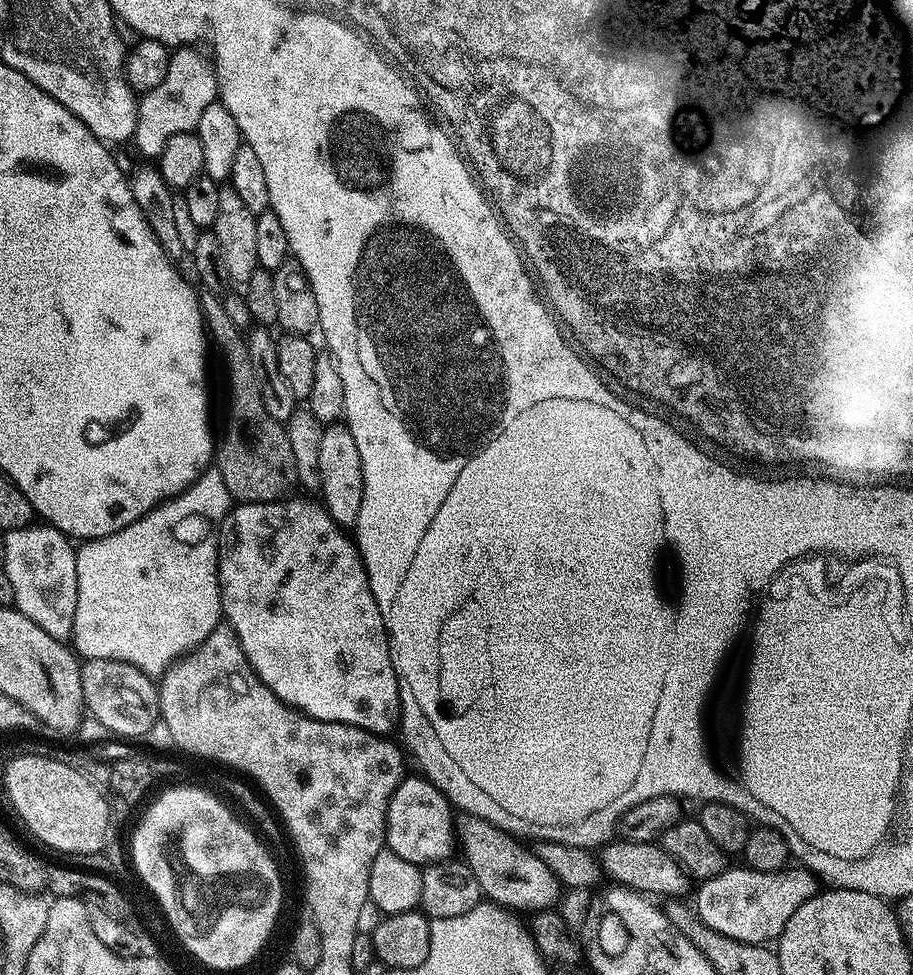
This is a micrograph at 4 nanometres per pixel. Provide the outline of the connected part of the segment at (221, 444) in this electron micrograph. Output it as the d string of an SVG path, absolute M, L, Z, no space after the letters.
M207 290L199 293L200 297L200 312L204 316L204 331L210 341L210 352L214 357L214 364L220 367L220 372L224 375L224 413L220 416L220 428L218 424L218 435L214 440L214 466L222 474L222 482L226 482L226 490L230 490L233 501L241 504L271 504L273 502L279 502L289 495L288 492L297 483L296 479L296 467L294 466L294 456L290 454L290 442L288 441L288 434L283 423L276 421L267 412L264 406L262 406L262 399L258 394L257 382L254 379L254 371L251 366L250 356L247 350L247 342L245 335L235 328L234 324L230 322L229 316L223 309L223 299L217 293Z

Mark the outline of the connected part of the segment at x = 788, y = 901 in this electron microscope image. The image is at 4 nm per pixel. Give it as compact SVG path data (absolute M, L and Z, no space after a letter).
M747 866L739 867L725 867L722 874L703 881L697 887L700 889L696 892L695 915L707 928L722 934L727 940L771 945L780 939L782 930L786 930L786 922L790 922L794 910L816 895L817 877L803 866L789 866L777 872L759 872Z

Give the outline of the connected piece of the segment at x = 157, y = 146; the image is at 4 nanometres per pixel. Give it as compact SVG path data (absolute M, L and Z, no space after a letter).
M192 46L177 47L169 55L166 78L162 78L162 83L154 86L154 90L139 97L134 145L142 155L158 158L162 154L162 146L166 146L174 134L195 132L202 110L217 103L216 69L207 55L199 56L196 50Z

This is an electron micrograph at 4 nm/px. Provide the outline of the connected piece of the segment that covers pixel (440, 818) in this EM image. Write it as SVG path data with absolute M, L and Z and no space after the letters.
M405 775L392 791L386 810L384 842L391 852L398 854L398 858L406 858L406 862L421 866L438 864L449 859L458 848L454 809L430 781L425 780L423 775L415 775Z

